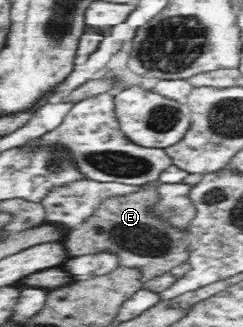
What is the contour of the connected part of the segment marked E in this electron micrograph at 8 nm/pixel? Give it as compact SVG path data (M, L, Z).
M160 179L149 181L142 186L141 192L129 194L129 196L113 196L105 198L97 210L88 216L79 227L67 231L63 243L67 246L71 256L83 256L83 254L99 254L99 252L115 253L119 258L119 267L136 268L140 272L140 281L142 283L161 276L170 270L188 260L188 231L187 229L178 229L173 225L167 225L165 219L154 214L152 210L159 204L161 196L157 192L157 186L163 182Z

